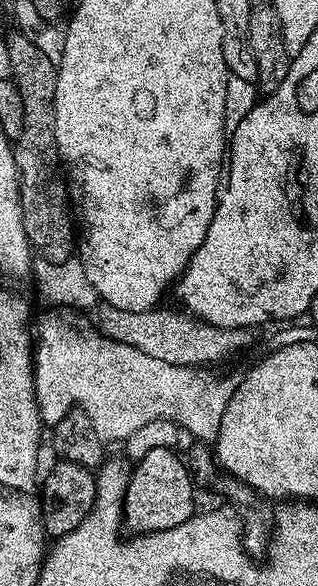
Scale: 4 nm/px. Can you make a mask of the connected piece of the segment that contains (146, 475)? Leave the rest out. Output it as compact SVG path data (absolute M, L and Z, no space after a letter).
M168 448L168 449L158 449L149 451L146 453L146 456L141 460L135 461L134 467L131 469L130 477L128 480L128 489L126 490L126 494L124 495L122 501L122 524L125 529L129 528L129 533L132 534L143 534L146 532L161 532L162 530L170 530L171 528L176 528L182 522L186 522L189 520L192 515L197 511L196 508L196 496L192 493L192 488L194 489L194 479L193 475L189 469L189 465L186 463L185 457L179 456L179 451L176 448Z

